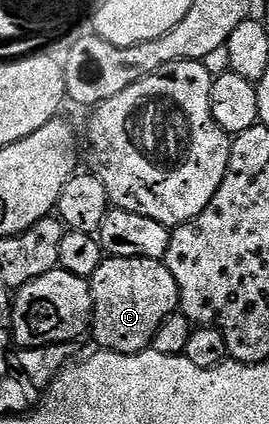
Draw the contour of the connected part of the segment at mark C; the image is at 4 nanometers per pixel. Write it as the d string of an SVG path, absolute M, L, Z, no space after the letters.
M111 258L95 268L91 279L93 291L93 321L91 338L102 350L114 350L116 354L139 354L153 345L155 332L159 332L159 324L167 320L178 309L177 281L175 276L165 267L164 261L155 258Z

